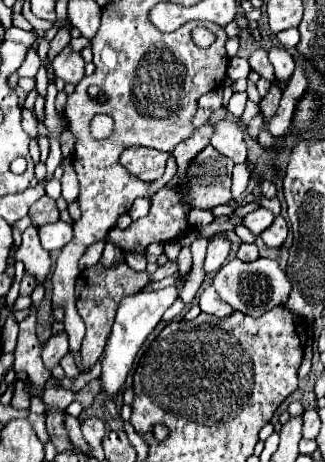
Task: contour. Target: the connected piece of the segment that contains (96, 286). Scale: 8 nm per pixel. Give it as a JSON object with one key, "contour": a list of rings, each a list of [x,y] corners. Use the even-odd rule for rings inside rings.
{"contour":[[[93,265],[93,267],[79,273],[77,287],[75,287],[77,311],[79,311],[81,319],[87,325],[87,333],[85,333],[81,351],[79,351],[81,353],[83,373],[89,373],[91,367],[99,361],[121,299],[127,297],[127,295],[141,293],[147,283],[149,283],[149,273],[147,271],[141,271],[141,273],[133,271],[129,265],[119,265],[119,269],[101,269],[101,265]]]}

